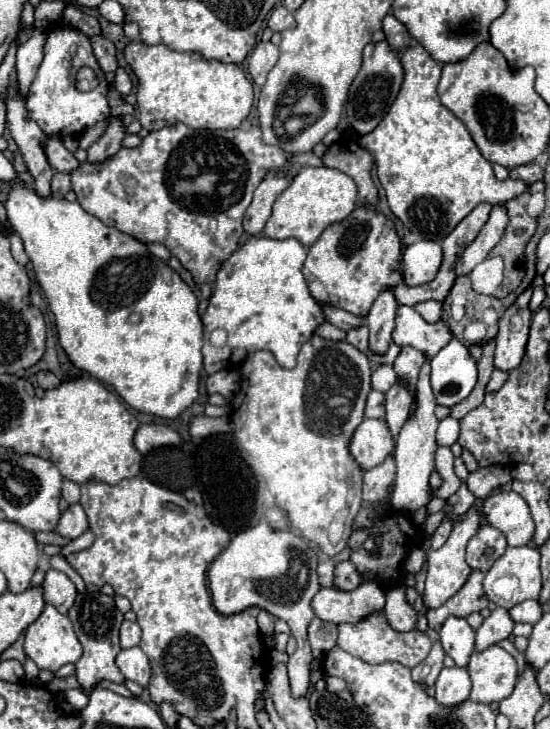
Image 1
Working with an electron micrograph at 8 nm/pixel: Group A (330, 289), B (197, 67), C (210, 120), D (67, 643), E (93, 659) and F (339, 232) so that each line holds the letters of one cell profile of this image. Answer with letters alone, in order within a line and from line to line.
A F
B C
D
E

